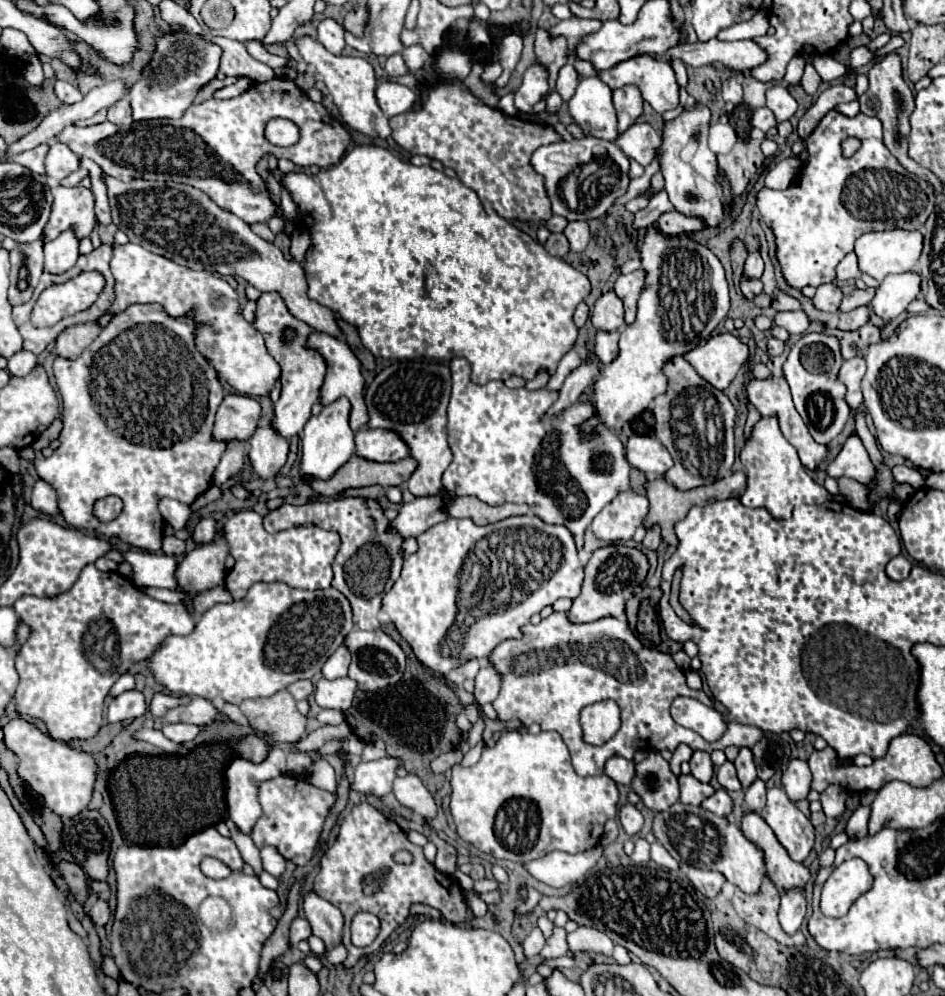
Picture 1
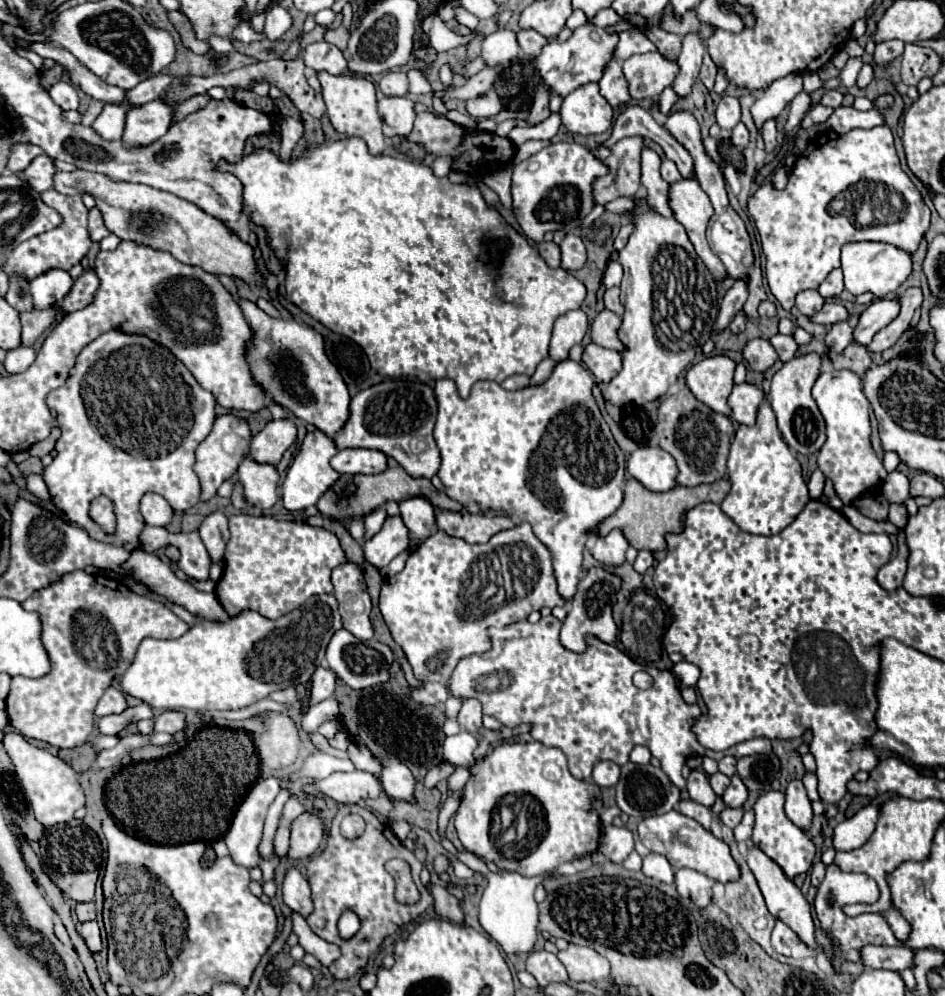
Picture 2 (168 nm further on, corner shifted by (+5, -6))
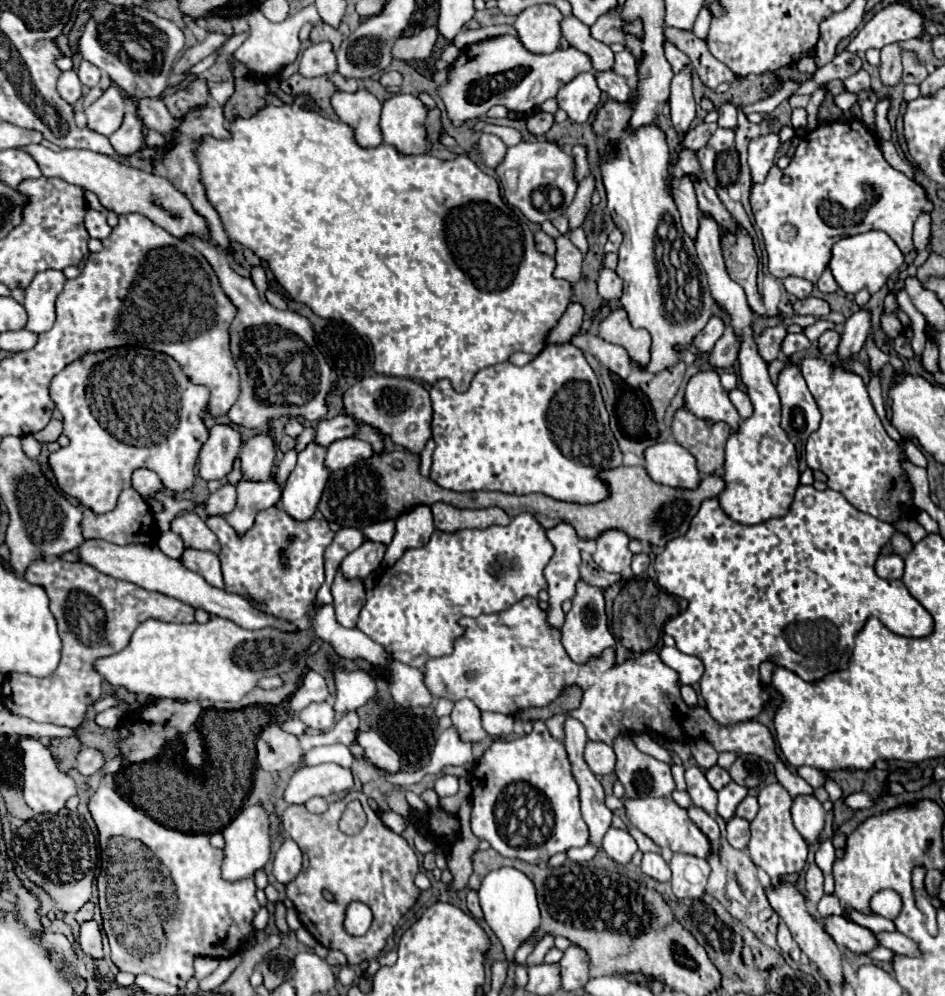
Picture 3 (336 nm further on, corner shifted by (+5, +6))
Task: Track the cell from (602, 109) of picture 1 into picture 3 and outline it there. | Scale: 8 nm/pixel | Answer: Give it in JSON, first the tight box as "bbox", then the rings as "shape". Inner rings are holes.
{"bbox":[556,73,602,123],"shape":[[[580,73],[558,91],[556,103],[572,121],[584,123],[600,103],[600,95],[602,91],[596,85],[596,77],[592,73]]]}

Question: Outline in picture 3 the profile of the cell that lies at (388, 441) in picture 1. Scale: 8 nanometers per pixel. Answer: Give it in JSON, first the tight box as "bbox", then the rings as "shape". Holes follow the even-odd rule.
{"bbox":[324,437,372,471],"shape":[[[346,437],[346,439],[338,439],[328,447],[326,453],[326,461],[324,465],[330,471],[338,471],[338,469],[346,469],[348,465],[362,461],[362,459],[370,459],[372,457],[372,447],[366,441],[354,439],[354,437]]]}

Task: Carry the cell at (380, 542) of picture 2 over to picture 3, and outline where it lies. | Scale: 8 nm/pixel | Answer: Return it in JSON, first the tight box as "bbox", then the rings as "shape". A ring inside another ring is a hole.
{"bbox":[340,541,386,579],"shape":[[[364,541],[356,551],[348,553],[340,563],[342,575],[346,579],[366,579],[372,571],[376,571],[386,553],[386,545]]]}

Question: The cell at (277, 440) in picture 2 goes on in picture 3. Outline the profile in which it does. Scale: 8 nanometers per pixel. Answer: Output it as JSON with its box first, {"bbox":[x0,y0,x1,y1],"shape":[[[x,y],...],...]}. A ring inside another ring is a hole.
{"bbox":[242,435,276,481],"shape":[[[256,435],[242,445],[242,479],[246,481],[268,481],[272,475],[276,457],[274,441],[268,435]]]}

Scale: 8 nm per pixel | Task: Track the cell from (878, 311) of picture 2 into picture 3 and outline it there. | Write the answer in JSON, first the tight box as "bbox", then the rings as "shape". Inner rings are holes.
{"bbox":[836,309,870,365],"shape":[[[860,309],[858,313],[854,313],[846,321],[846,325],[842,329],[842,341],[840,341],[838,351],[836,351],[840,365],[858,355],[858,351],[862,349],[868,333],[870,333],[870,313]]]}

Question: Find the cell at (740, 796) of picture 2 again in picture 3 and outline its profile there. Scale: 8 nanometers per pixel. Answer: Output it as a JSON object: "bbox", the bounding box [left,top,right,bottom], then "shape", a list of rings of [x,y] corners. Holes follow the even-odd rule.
{"bbox":[718,783,748,821],"shape":[[[728,783],[722,791],[718,791],[718,815],[724,821],[730,821],[736,815],[736,805],[748,795],[748,789],[736,785],[736,783]]]}

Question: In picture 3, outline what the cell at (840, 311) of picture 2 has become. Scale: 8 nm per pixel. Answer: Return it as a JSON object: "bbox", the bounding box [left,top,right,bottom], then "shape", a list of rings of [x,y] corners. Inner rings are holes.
{"bbox":[794,297,830,317],"shape":[[[806,297],[796,301],[794,305],[794,313],[796,315],[814,315],[814,317],[826,317],[830,313],[830,307],[826,301],[816,299],[816,297]]]}

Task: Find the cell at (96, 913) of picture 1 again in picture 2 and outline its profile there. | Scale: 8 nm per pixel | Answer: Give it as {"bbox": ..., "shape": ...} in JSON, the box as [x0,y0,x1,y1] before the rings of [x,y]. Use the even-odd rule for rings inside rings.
{"bbox":[80,921,102,953],"shape":[[[86,921],[86,923],[82,923],[80,935],[84,937],[84,941],[86,941],[86,945],[88,945],[88,949],[90,949],[92,953],[100,951],[102,943],[100,943],[100,929],[98,929],[98,923],[96,923],[96,921]]]}

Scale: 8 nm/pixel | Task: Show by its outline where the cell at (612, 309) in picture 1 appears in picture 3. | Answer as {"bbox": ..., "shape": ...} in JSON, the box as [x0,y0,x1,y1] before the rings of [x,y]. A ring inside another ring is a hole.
{"bbox":[600,309,652,371],"shape":[[[614,309],[600,323],[600,337],[608,343],[624,347],[630,359],[636,363],[636,367],[640,371],[646,371],[646,365],[650,361],[650,345],[652,345],[650,333],[646,329],[634,329],[624,309]]]}

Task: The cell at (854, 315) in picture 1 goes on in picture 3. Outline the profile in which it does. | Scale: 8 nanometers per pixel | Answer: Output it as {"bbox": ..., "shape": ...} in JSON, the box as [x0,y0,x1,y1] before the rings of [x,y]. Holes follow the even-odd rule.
{"bbox":[818,331,840,355],"shape":[[[824,331],[818,339],[818,349],[822,355],[832,355],[840,343],[840,333],[838,331]]]}

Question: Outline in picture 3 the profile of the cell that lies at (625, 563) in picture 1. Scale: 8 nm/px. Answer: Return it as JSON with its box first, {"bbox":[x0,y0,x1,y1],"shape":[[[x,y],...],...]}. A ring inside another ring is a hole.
{"bbox":[562,581,614,663],"shape":[[[578,581],[576,585],[576,597],[572,599],[572,609],[566,615],[564,627],[562,627],[562,645],[566,649],[566,653],[570,655],[570,659],[574,663],[588,663],[594,657],[600,657],[604,649],[614,647],[614,637],[608,631],[608,619],[604,613],[604,595],[602,589],[592,587],[584,581]]]}

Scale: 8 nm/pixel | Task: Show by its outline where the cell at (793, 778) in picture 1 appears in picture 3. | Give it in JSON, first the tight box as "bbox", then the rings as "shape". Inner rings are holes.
{"bbox":[792,797,826,845],"shape":[[[796,797],[792,803],[792,819],[798,833],[804,837],[808,845],[818,843],[820,833],[824,829],[826,811],[816,797]]]}

